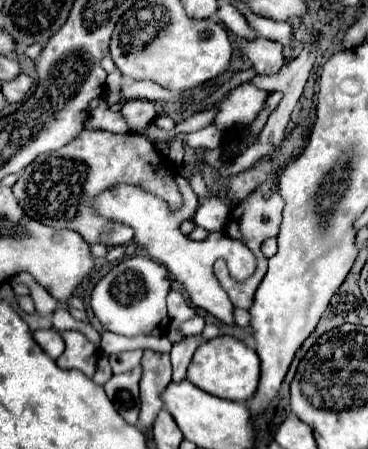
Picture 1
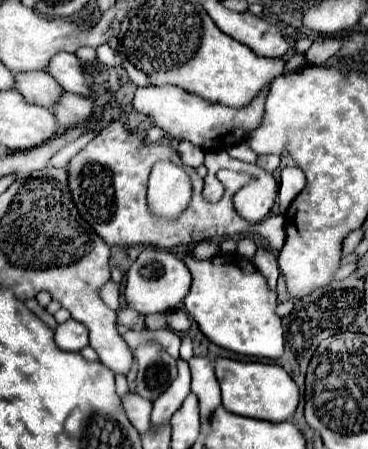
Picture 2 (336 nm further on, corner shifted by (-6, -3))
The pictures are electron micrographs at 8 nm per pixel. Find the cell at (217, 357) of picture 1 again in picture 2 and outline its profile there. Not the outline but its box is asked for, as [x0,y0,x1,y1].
[216,359,300,423]

